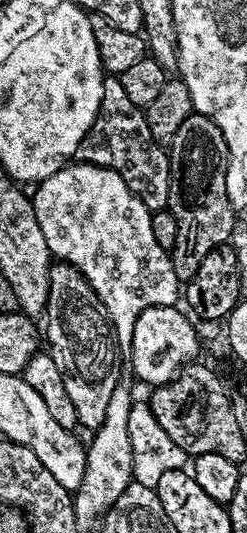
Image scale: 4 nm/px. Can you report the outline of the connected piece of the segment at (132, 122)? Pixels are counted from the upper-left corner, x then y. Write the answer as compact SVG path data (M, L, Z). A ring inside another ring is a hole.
M117 78L104 79L101 90L101 106L91 129L85 134L81 146L77 146L74 159L85 164L111 168L133 190L137 198L151 212L162 212L169 202L171 185L171 157L168 149L149 134L144 109L135 105L126 96Z

